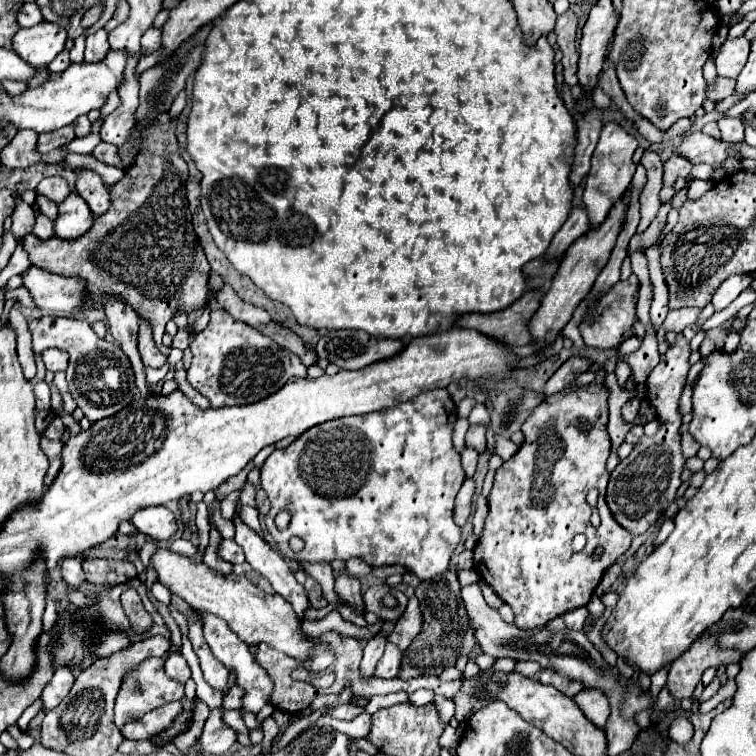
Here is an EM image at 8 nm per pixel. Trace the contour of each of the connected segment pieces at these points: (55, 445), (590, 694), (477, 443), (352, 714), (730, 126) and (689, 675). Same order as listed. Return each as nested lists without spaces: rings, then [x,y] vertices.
[[[41,435],[41,449],[49,459],[49,471],[45,475],[45,487],[55,481],[59,469],[61,469],[61,451],[63,451],[63,441],[49,441]]]
[[[583,687],[581,693],[575,695],[575,703],[593,725],[597,725],[599,729],[605,727],[609,717],[609,701],[601,689]]]
[[[471,425],[467,435],[465,435],[467,447],[477,449],[479,453],[485,451],[485,425]]]
[[[350,703],[339,705],[329,711],[326,715],[340,720],[351,721],[364,712],[364,707],[353,706]]]
[[[721,117],[719,121],[719,129],[721,129],[721,137],[723,141],[727,143],[737,143],[737,141],[743,141],[745,139],[745,127],[739,119],[731,119],[731,117]]]
[[[707,635],[699,639],[683,657],[671,663],[668,670],[667,687],[671,695],[676,698],[690,698],[695,685],[699,683],[703,671],[707,667],[719,667],[723,663],[737,663],[741,661],[743,653],[735,649],[721,649],[717,645],[715,635]]]

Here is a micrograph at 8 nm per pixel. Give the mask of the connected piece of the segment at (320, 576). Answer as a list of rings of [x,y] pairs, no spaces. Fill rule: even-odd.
[[[303,563],[301,565],[313,579],[317,579],[323,587],[325,597],[329,597],[329,603],[337,603],[337,595],[333,591],[333,571],[329,563]]]

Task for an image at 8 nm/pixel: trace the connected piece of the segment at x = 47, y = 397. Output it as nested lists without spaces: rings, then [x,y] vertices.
[[[45,381],[38,382],[34,388],[37,410],[49,410],[51,408],[51,391]]]

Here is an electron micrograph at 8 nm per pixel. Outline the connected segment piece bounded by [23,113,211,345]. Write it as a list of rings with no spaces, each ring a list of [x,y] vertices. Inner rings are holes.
[[[159,113],[159,115],[151,121],[151,125],[147,125],[147,127],[143,129],[143,143],[141,143],[141,149],[139,149],[139,153],[137,153],[135,163],[125,171],[125,177],[123,177],[117,185],[109,187],[111,197],[113,197],[113,205],[111,205],[109,213],[105,213],[105,215],[101,215],[101,217],[95,217],[93,227],[91,227],[85,235],[81,235],[81,237],[75,239],[75,241],[65,241],[65,239],[59,239],[59,237],[51,237],[49,241],[41,241],[41,239],[33,237],[33,233],[29,233],[29,235],[25,235],[25,239],[23,239],[23,245],[25,245],[25,249],[27,249],[27,253],[29,253],[29,259],[31,259],[33,265],[37,265],[37,267],[41,267],[41,269],[45,269],[45,271],[49,271],[49,273],[55,273],[55,275],[81,277],[81,279],[85,279],[85,287],[87,287],[89,295],[87,295],[87,299],[85,299],[83,309],[103,309],[109,297],[119,297],[121,301],[125,301],[127,305],[131,305],[133,311],[135,311],[141,319],[145,319],[145,321],[151,323],[151,327],[153,327],[153,339],[155,339],[157,345],[161,345],[161,337],[163,337],[163,333],[165,333],[167,321],[173,319],[173,315],[175,315],[177,311],[183,311],[183,313],[197,311],[197,309],[201,309],[201,307],[207,305],[207,299],[209,299],[209,295],[211,295],[211,291],[209,291],[209,271],[211,271],[211,267],[209,267],[209,263],[207,263],[207,259],[205,259],[205,253],[203,253],[199,241],[197,241],[197,235],[193,233],[191,213],[189,213],[187,197],[185,197],[187,163],[183,161],[181,151],[179,151],[179,145],[177,145],[177,139],[175,139],[175,125],[177,125],[175,119],[169,119],[167,113]]]

